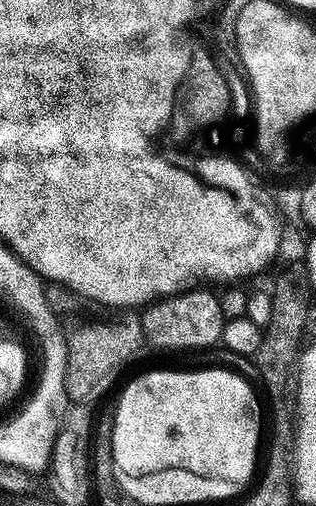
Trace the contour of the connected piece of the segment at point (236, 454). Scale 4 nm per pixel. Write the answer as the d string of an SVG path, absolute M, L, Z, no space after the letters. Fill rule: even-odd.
M213 366L210 370L149 370L146 374L141 374L138 378L133 378L121 390L121 395L117 398L117 407L113 410L113 435L109 442L113 459L121 462L124 470L137 471L139 469L162 469L162 468L188 468L201 470L211 476L239 480L241 488L248 487L254 481L255 471L259 466L259 454L257 458L257 441L261 438L261 426L253 419L253 390L249 387L249 382L241 374L236 374L233 370L220 370Z

